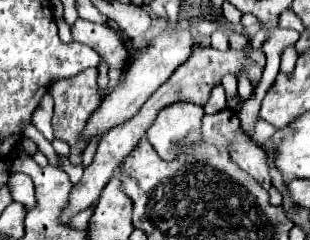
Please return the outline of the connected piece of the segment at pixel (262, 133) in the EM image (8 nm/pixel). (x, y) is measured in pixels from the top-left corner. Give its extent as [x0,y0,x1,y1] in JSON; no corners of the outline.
[252,116,276,146]

